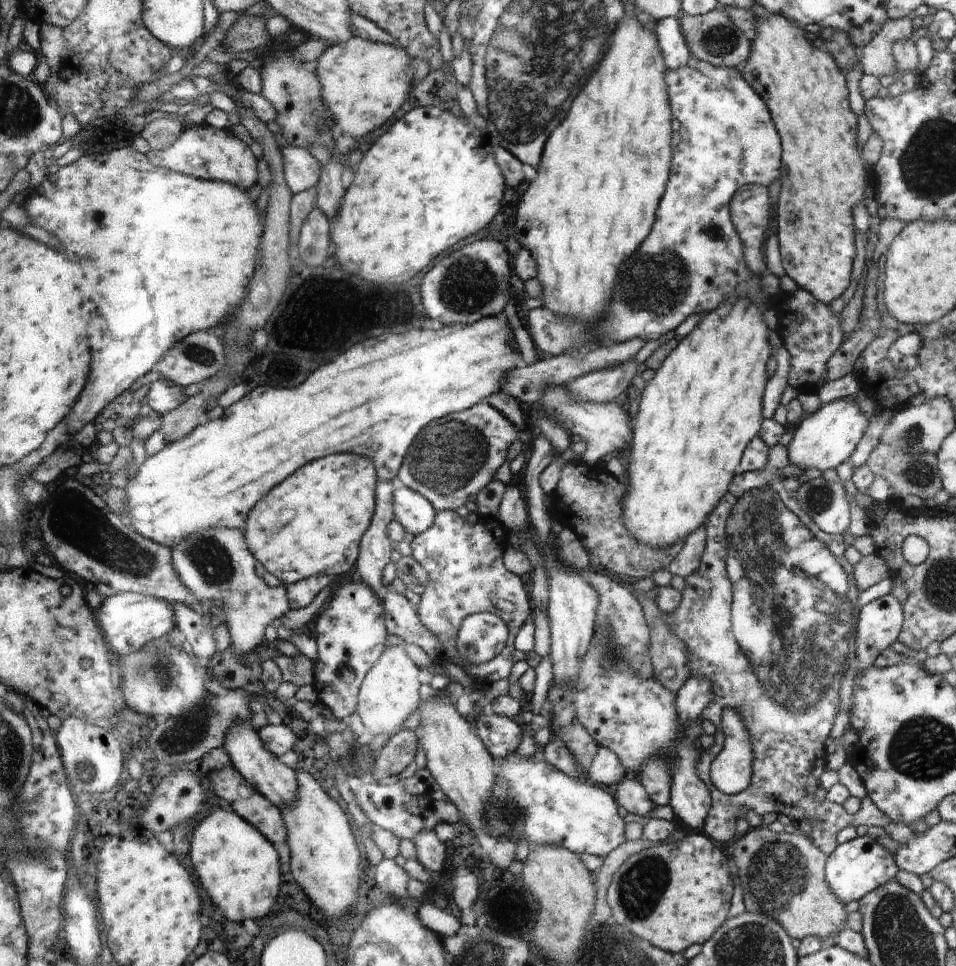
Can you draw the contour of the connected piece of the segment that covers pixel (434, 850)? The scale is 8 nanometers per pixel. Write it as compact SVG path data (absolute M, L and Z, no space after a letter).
M434 831L418 833L412 840L416 846L417 860L431 874L444 873L446 860L446 847Z

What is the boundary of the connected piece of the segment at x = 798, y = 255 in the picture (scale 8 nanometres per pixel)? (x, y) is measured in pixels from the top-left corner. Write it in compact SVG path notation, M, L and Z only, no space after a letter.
M754 4L751 8L757 22L756 34L751 38L751 56L747 62L740 67L742 76L751 84L752 88L767 103L767 107L771 111L772 120L776 120L776 128L780 128L779 136L784 136L784 180L782 180L782 190L780 190L780 198L778 203L778 231L779 250L781 254L782 266L784 272L800 289L804 289L811 293L812 296L818 298L824 304L830 305L832 300L836 300L848 286L850 286L850 270L852 270L852 260L854 260L854 234L857 228L854 228L852 222L852 210L863 202L864 190L866 190L866 162L860 158L858 150L858 142L856 142L856 115L848 106L848 90L846 90L846 80L842 76L842 72L836 66L835 57L830 52L822 52L810 46L810 42L804 38L800 26L789 21L785 16L778 13L768 12L762 5Z

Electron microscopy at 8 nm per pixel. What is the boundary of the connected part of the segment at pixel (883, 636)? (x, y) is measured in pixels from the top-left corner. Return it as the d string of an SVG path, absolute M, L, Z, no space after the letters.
M890 593L862 606L859 611L856 652L862 671L856 679L898 640L904 620L902 605Z

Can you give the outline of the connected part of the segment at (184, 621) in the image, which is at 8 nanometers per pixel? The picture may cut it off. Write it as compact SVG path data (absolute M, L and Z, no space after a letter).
M174 603L178 616L178 627L192 643L195 653L203 660L209 661L218 652L218 642L214 638L217 624L206 624L202 612L194 612L186 603Z

